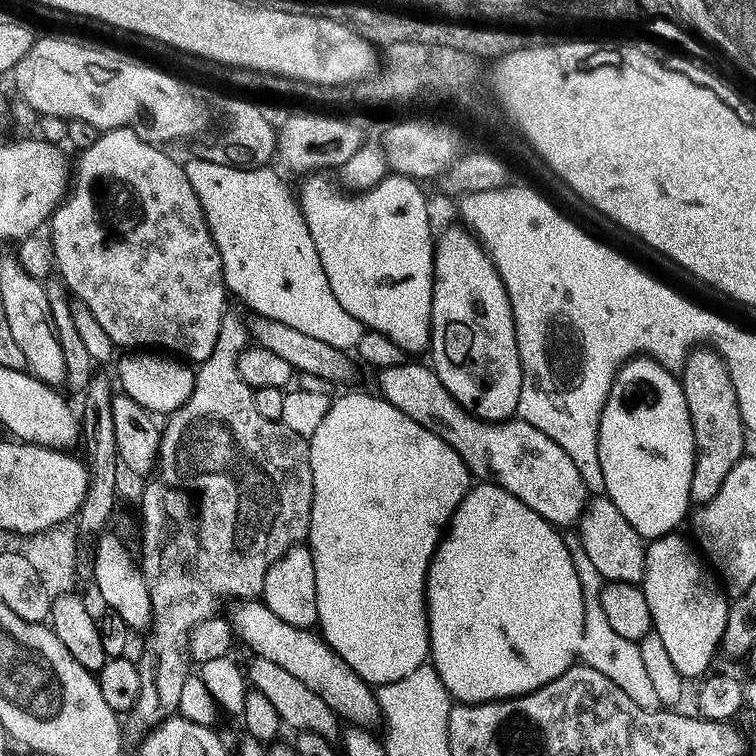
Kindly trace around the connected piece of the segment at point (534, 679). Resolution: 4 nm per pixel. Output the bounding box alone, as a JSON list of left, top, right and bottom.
[426,482,585,704]

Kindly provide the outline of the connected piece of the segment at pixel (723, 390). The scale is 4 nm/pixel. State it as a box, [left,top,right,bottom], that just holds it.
[678,346,746,505]

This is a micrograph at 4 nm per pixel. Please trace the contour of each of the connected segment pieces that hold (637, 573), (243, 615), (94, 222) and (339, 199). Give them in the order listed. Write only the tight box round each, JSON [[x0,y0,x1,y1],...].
[[578,494,646,585],[231,598,381,729],[50,128,226,362],[298,174,434,354]]

